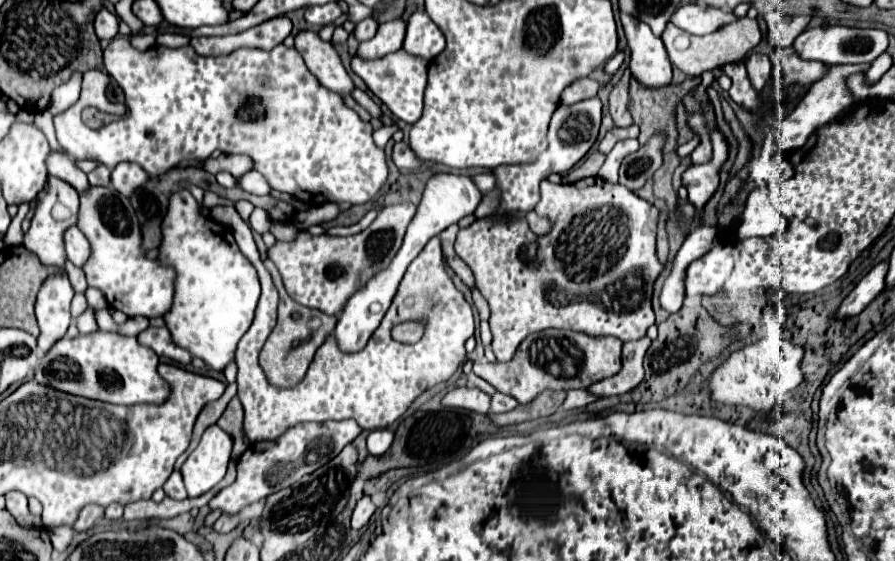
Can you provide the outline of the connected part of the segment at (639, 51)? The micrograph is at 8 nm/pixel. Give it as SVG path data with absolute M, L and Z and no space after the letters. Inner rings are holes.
M621 15L621 23L631 49L631 75L647 89L667 87L671 83L671 61L661 37L651 33L651 27L631 15Z

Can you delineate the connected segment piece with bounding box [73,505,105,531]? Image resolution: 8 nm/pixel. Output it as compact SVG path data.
M87 505L87 507L83 507L83 511L81 511L77 523L73 525L73 529L75 531L85 531L85 529L93 527L95 525L95 519L101 517L103 513L105 513L105 509L99 507L99 505Z

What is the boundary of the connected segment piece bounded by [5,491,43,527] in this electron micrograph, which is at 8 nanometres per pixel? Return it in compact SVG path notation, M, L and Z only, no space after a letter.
M9 491L5 495L5 499L7 499L7 511L15 517L15 521L21 527L43 527L41 525L41 517L29 513L29 509L27 509L27 497L23 493Z

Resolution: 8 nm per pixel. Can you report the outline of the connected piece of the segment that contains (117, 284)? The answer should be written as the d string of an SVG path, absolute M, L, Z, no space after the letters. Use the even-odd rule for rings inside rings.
M89 185L87 195L81 195L77 227L91 245L91 255L83 265L87 283L105 293L109 307L123 311L127 317L143 315L147 319L161 317L171 309L175 271L155 259L145 259L135 209L125 195L119 195L113 187Z

